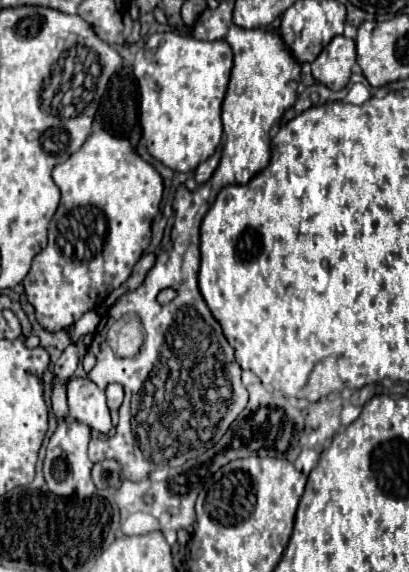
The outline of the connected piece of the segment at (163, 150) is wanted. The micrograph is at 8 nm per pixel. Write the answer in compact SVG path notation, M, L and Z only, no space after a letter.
M157 32L149 36L141 52L135 56L133 74L141 92L141 128L143 138L149 140L149 154L175 172L193 172L205 162L221 142L221 102L229 84L233 68L233 52L225 40L203 42L193 36L179 36L175 32Z

